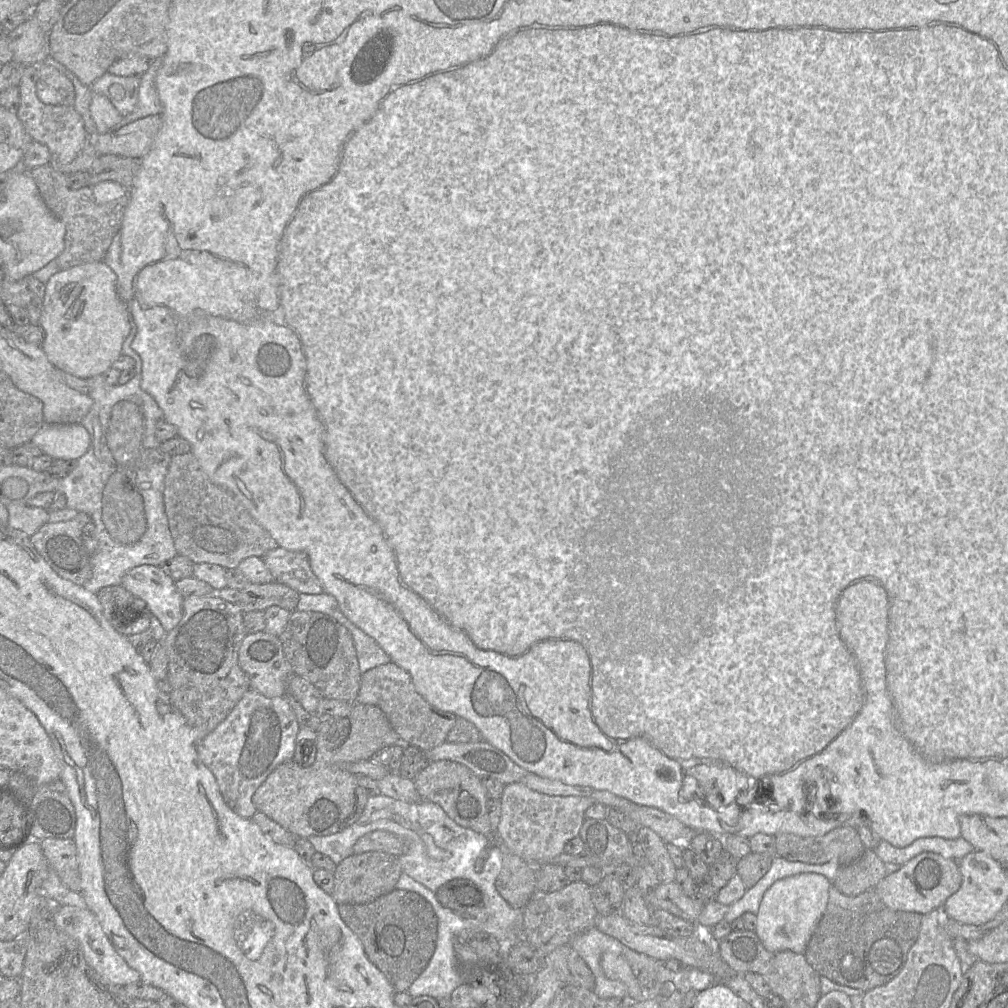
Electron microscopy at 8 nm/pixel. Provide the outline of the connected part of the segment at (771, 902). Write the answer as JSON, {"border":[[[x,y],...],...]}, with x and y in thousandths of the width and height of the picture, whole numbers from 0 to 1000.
{"border":[[[796,866],[770,874],[758,886],[752,906],[749,927],[765,944],[785,943],[798,946],[821,895],[825,875],[811,866]]]}

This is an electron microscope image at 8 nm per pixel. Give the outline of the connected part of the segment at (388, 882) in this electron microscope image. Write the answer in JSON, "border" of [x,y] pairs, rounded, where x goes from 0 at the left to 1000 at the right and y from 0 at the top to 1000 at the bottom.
{"border":[[[378,844],[349,847],[333,858],[330,864],[331,881],[328,887],[334,898],[363,897],[393,882],[399,866],[393,849]]]}

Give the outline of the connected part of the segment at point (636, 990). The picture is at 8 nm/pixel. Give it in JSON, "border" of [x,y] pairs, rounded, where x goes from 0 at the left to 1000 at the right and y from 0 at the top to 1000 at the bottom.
{"border":[[[609,944],[599,945],[596,950],[596,959],[603,971],[612,972],[621,977],[623,988],[617,990],[618,998],[640,992],[633,970],[618,947]]]}

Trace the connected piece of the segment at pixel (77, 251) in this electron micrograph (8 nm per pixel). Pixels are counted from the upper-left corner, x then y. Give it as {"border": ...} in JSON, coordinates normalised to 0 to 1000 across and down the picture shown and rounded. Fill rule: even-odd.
{"border":[[[50,163],[35,166],[29,172],[48,207],[64,223],[64,245],[57,255],[59,267],[66,268],[77,263],[102,259],[113,234],[120,226],[123,209],[127,203],[127,192],[99,203],[94,198],[91,186],[69,188],[66,184],[66,174],[57,171]]]}

